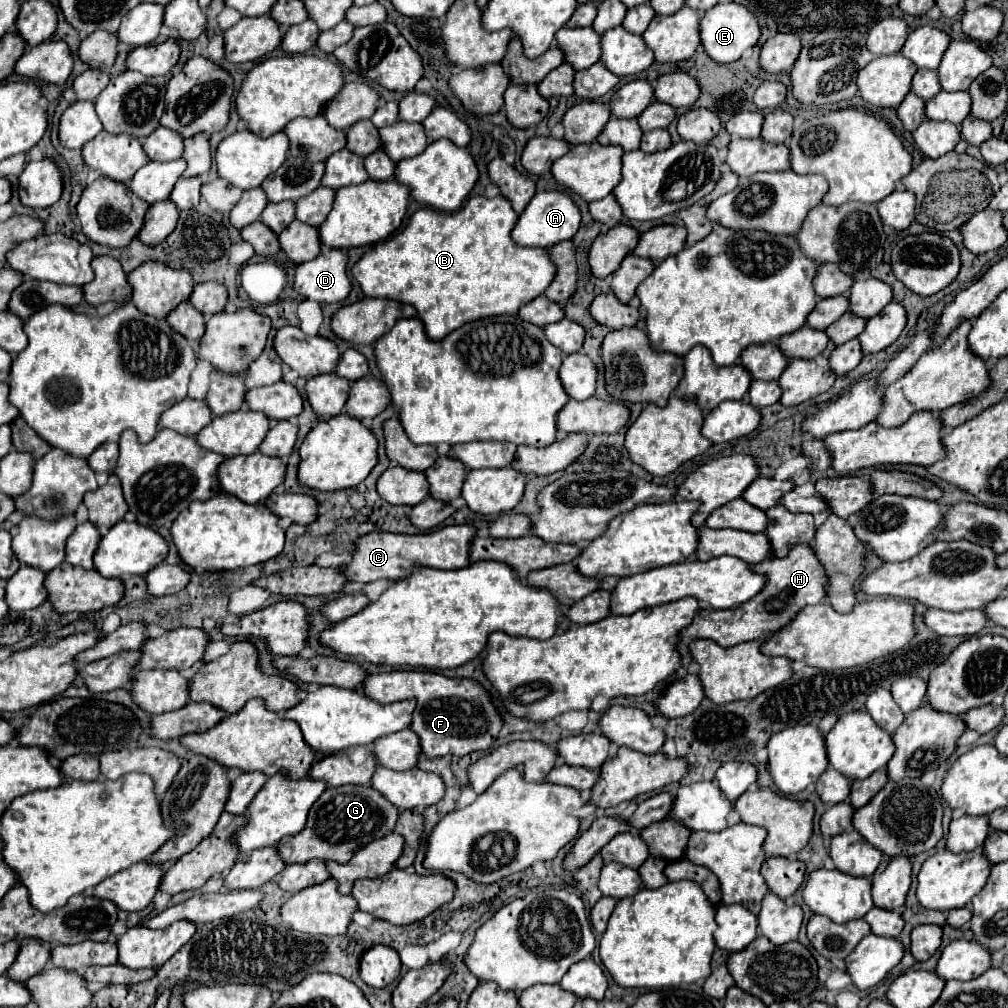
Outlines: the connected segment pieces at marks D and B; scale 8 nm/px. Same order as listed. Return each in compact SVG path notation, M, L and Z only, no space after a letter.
M323 247L321 255L317 259L301 263L297 267L293 287L305 299L311 299L311 301L317 301L317 303L343 301L351 293L351 281L347 277L347 253L345 251L333 251L331 247Z
M475 195L455 213L439 213L435 209L419 209L411 215L409 225L389 237L383 243L377 243L373 251L365 253L351 269L351 275L359 281L367 297L385 297L401 303L409 303L417 309L419 319L425 323L425 331L431 339L439 341L451 331L459 329L467 321L491 315L517 313L525 303L543 295L549 283L553 281L555 269L549 259L547 249L543 247L521 247L513 243L511 231L519 215L513 211L509 199L497 195L487 199Z

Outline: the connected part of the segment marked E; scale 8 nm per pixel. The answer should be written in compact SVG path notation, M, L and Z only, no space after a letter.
M725 1L725 3L717 3L713 9L709 9L703 19L701 19L701 41L703 47L707 51L707 55L719 63L733 63L737 61L745 49L753 47L759 41L759 23L755 19L755 15L739 3L733 1Z

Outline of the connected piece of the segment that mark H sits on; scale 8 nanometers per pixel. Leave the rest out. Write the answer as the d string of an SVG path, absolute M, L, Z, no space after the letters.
M797 545L793 547L785 557L781 559L765 559L753 567L755 573L765 575L767 583L765 587L747 603L727 609L727 611L709 611L699 609L693 623L685 629L681 629L681 639L711 639L721 647L733 647L743 641L761 639L769 633L779 631L785 627L803 607L817 605L825 595L825 569L821 567L819 559L813 555L813 549L809 545Z

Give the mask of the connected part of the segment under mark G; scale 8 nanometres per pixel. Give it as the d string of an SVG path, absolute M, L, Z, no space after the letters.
M327 787L327 791L313 803L305 829L293 837L281 839L281 843L277 843L277 853L289 865L305 863L309 859L333 859L337 863L347 863L357 849L391 833L393 823L397 823L397 815L397 807L371 787Z

